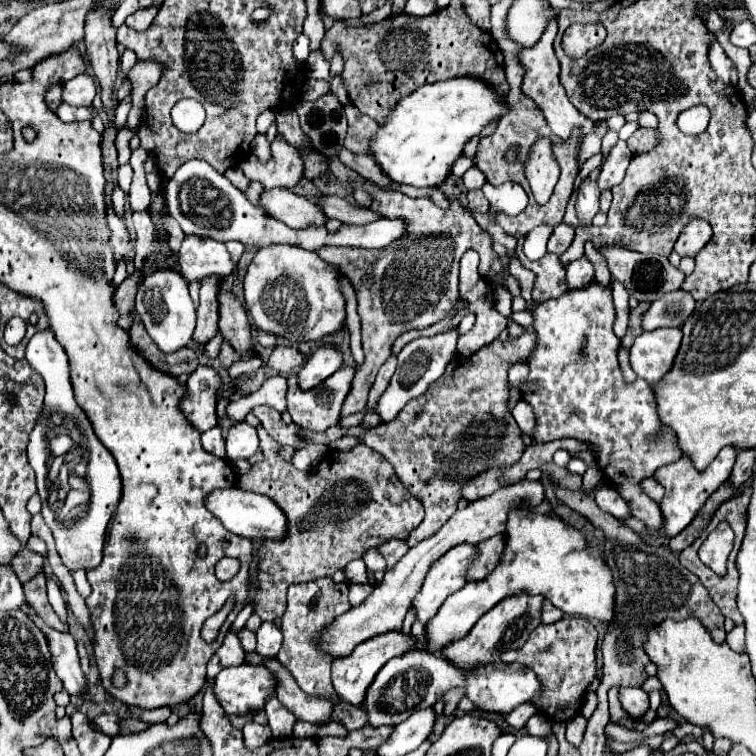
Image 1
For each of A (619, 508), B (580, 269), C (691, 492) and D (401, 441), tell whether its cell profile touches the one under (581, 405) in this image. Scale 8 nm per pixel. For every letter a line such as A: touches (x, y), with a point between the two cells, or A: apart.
A: touches (626, 501)
B: touches (575, 288)
C: touches (664, 517)
D: touches (535, 347)

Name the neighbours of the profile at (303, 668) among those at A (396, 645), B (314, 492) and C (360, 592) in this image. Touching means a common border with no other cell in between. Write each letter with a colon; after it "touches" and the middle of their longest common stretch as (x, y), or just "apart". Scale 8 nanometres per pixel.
A: touches (331, 681)
B: touches (295, 583)
C: touches (347, 596)

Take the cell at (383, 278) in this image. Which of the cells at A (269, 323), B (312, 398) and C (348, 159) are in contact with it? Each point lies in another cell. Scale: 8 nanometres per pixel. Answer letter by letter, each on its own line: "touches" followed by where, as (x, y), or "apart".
A: touches (327, 262)
B: touches (347, 393)
C: touches (354, 170)

